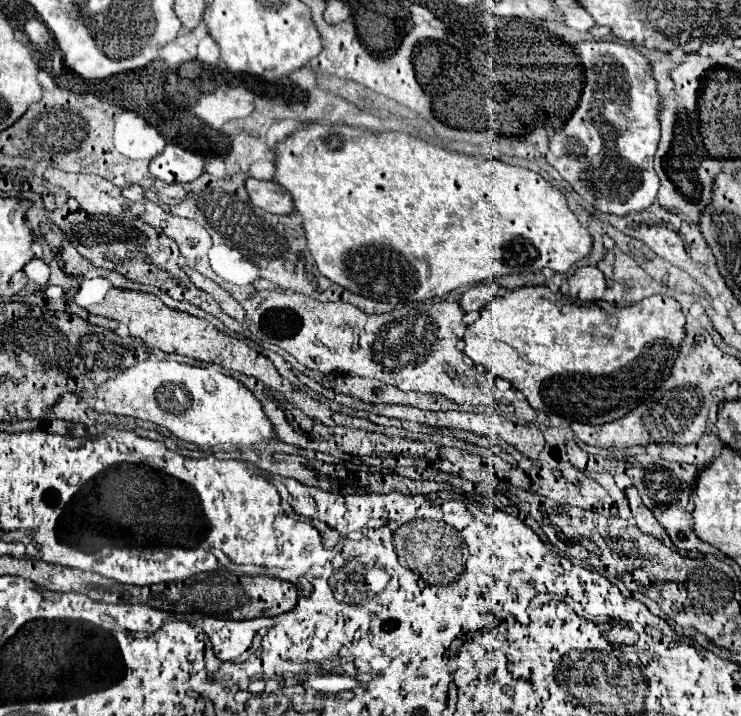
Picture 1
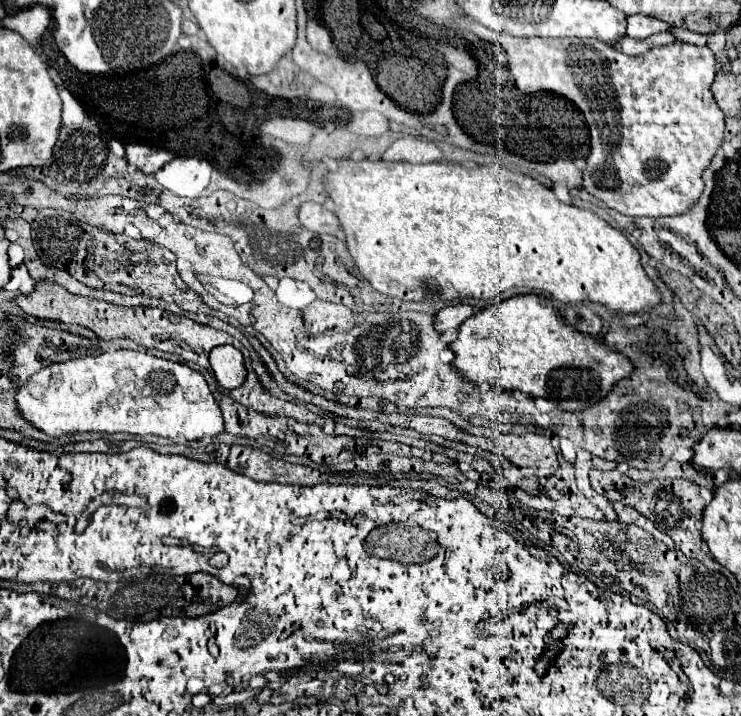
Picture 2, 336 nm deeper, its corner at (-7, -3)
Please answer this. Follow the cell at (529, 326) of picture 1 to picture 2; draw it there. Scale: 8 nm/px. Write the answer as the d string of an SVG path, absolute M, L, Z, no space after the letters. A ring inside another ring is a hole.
M517 295L469 317L459 327L459 333L455 341L449 343L449 349L455 353L455 369L471 383L481 385L487 381L489 385L501 387L505 391L523 391L529 397L549 399L565 411L579 411L595 405L613 389L619 379L633 371L631 361L621 353L567 325L551 307L551 299L543 295Z

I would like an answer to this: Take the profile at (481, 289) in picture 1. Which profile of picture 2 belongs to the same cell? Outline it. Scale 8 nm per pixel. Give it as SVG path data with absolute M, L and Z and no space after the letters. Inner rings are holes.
M453 305L453 307L445 307L435 315L435 331L443 333L449 329L457 329L467 317L471 317L473 309L471 305Z

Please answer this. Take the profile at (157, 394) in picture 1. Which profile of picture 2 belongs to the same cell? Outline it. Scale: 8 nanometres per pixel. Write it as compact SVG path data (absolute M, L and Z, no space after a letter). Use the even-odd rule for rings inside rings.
M131 349L47 365L17 389L15 405L25 421L51 437L99 431L201 439L223 433L219 405L199 371Z

